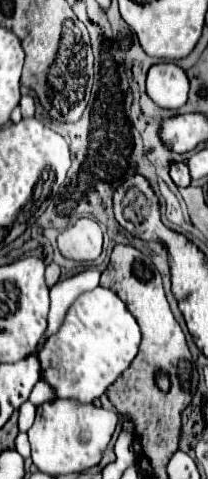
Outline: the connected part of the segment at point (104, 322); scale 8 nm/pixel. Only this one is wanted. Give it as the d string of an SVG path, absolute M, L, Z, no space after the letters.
M95 287L71 305L61 329L41 349L41 379L57 391L57 397L93 403L131 365L139 343L139 325L125 303L111 289Z

